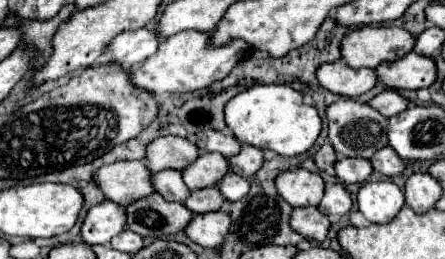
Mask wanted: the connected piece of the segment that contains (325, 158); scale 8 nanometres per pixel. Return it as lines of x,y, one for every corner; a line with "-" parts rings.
324,143
324,145
318,149
318,153
314,155
314,161
316,161
316,167
318,167
320,171
324,171
324,169
330,167
330,165
334,165
334,161
336,161
336,151
334,151
334,147
332,147
330,143

